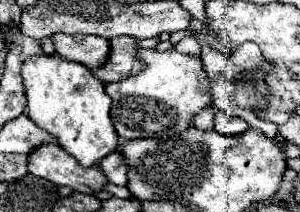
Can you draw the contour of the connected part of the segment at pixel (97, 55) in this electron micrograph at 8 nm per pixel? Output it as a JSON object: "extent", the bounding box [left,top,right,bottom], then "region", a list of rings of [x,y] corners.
{"extent":[54,35,110,67],"region":[[[54,35],[56,53],[64,59],[84,63],[86,67],[96,67],[106,63],[106,53],[110,53],[110,45],[106,39],[98,35]]]}

